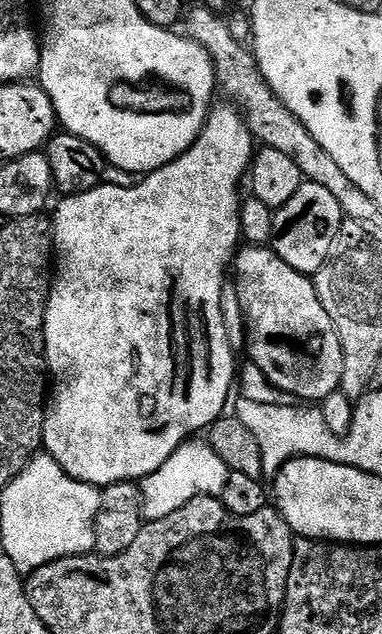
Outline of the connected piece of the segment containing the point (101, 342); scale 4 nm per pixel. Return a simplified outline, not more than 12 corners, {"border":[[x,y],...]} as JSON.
{"border":[[247,120],[53,214],[43,447],[100,489],[224,414]]}

